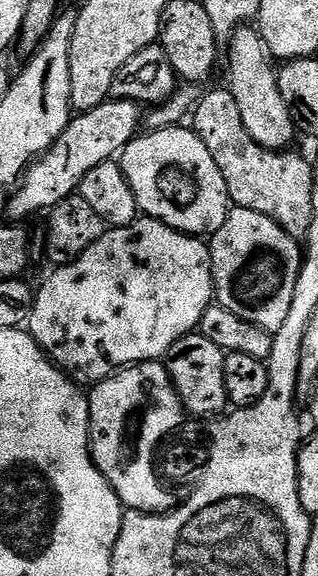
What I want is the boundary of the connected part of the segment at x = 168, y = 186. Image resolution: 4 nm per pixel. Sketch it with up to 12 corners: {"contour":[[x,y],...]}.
{"contour":[[193,127],[139,134],[120,163],[139,213],[199,238],[228,185]]}

